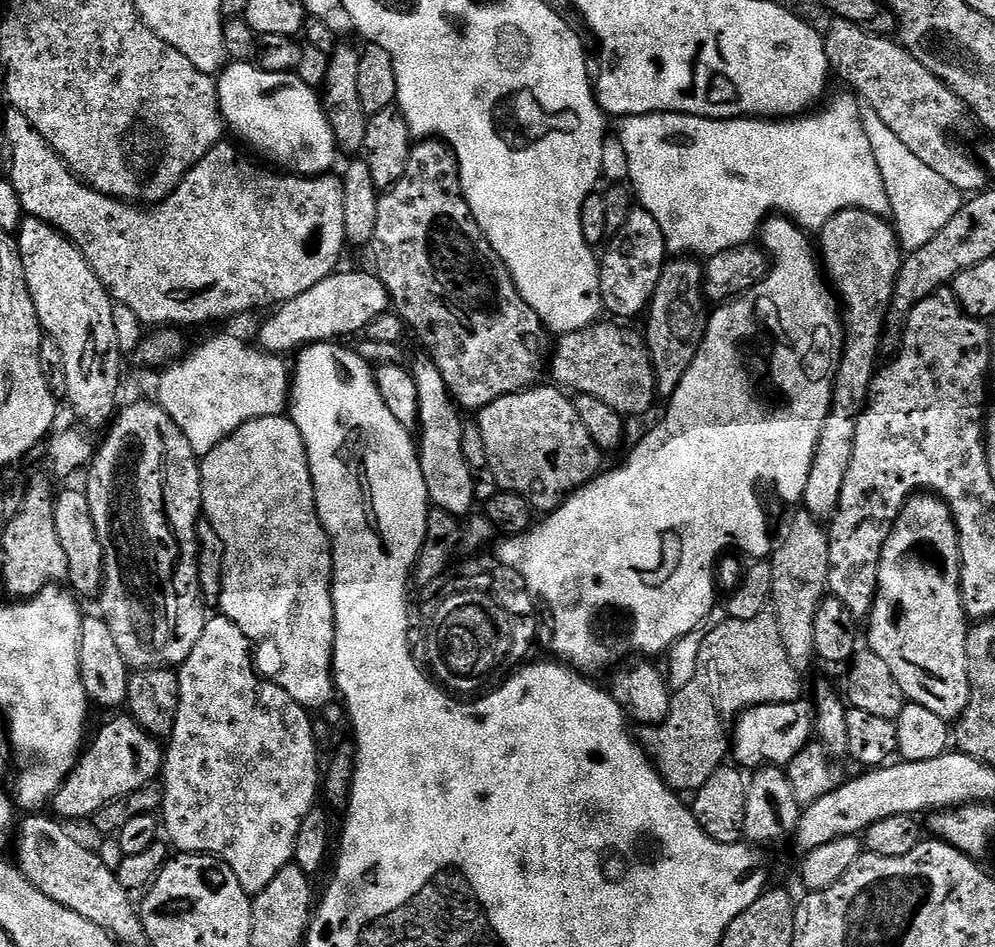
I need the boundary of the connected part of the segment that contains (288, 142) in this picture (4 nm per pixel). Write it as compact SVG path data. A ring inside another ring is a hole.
M232 62L219 73L216 94L220 99L220 113L224 115L225 125L237 136L235 139L245 140L254 151L273 160L277 169L293 176L323 176L333 171L338 153L336 135L326 118L317 89L306 86L302 78L291 72L270 74L252 62Z

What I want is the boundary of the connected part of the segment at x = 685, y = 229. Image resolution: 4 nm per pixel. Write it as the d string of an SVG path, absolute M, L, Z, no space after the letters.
M847 94L848 96L840 96L833 102L829 108L824 108L821 112L816 112L813 116L800 116L797 120L739 120L733 118L731 120L709 120L707 116L684 116L681 112L653 112L651 116L629 116L623 121L624 124L618 131L618 137L622 146L625 148L626 158L629 159L629 174L628 180L632 188L636 191L639 207L646 209L650 214L657 219L658 226L661 227L662 234L665 238L665 246L667 251L676 258L707 258L718 254L722 250L730 250L739 244L749 243L757 235L758 227L762 224L769 214L779 214L797 224L805 230L820 230L823 224L830 219L832 215L846 208L860 208L862 211L868 211L872 215L887 217L891 213L890 198L886 194L886 186L882 182L882 174L878 170L878 162L874 162L874 150L870 150L870 138L866 138L866 130L860 121L860 110L862 107L861 101L855 95Z

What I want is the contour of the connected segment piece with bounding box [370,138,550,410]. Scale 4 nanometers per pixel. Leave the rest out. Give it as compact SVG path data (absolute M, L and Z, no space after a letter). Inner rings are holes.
M424 138L412 144L412 153L409 154L406 162L406 174L402 174L402 178L398 178L398 182L392 188L387 189L386 194L379 197L376 229L373 230L370 248L371 251L376 251L374 274L384 283L388 291L391 307L396 315L404 319L405 325L411 331L412 328L416 331L417 338L428 347L429 353L427 352L427 355L432 363L436 365L436 369L442 374L448 391L452 393L452 399L456 401L461 409L473 408L473 410L479 410L490 402L497 400L500 396L527 389L539 381L536 379L539 378L540 371L543 368L545 371L546 357L550 352L550 340L548 344L547 336L549 333L546 331L546 325L541 320L540 315L524 301L522 294L516 288L516 283L510 274L510 270L501 262L499 254L492 249L490 242L484 236L483 230L476 225L470 206L464 201L464 193L460 191L460 176L459 168L456 165L456 155L443 140Z

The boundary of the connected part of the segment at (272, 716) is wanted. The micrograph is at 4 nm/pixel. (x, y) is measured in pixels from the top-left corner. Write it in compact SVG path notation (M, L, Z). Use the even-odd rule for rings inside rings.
M216 614L216 617L213 615L206 620L205 630L198 642L195 643L194 650L190 652L190 656L186 658L184 664L179 665L180 701L178 702L178 718L173 722L170 739L167 741L169 744L166 744L162 769L162 787L164 790L162 828L163 831L164 828L168 831L169 838L167 837L167 839L173 849L184 854L216 856L222 862L226 862L226 866L230 866L230 870L234 870L238 882L242 882L242 890L246 890L249 896L254 898L262 890L266 890L266 886L270 886L270 882L278 875L278 870L282 870L286 865L293 863L292 851L294 850L294 842L298 838L298 826L302 826L302 818L306 818L308 811L317 803L316 792L318 796L322 788L322 768L316 765L318 743L312 733L314 720L309 709L303 708L298 702L294 702L294 698L290 698L290 694L286 694L286 690L282 690L279 683L272 681L271 684L270 681L263 680L256 673L256 668L252 665L251 648L254 648L253 641L249 640L246 634L242 634L242 630L238 630L238 626L234 626L234 622L230 622L222 614ZM263 756L276 757L272 761L260 760Z

